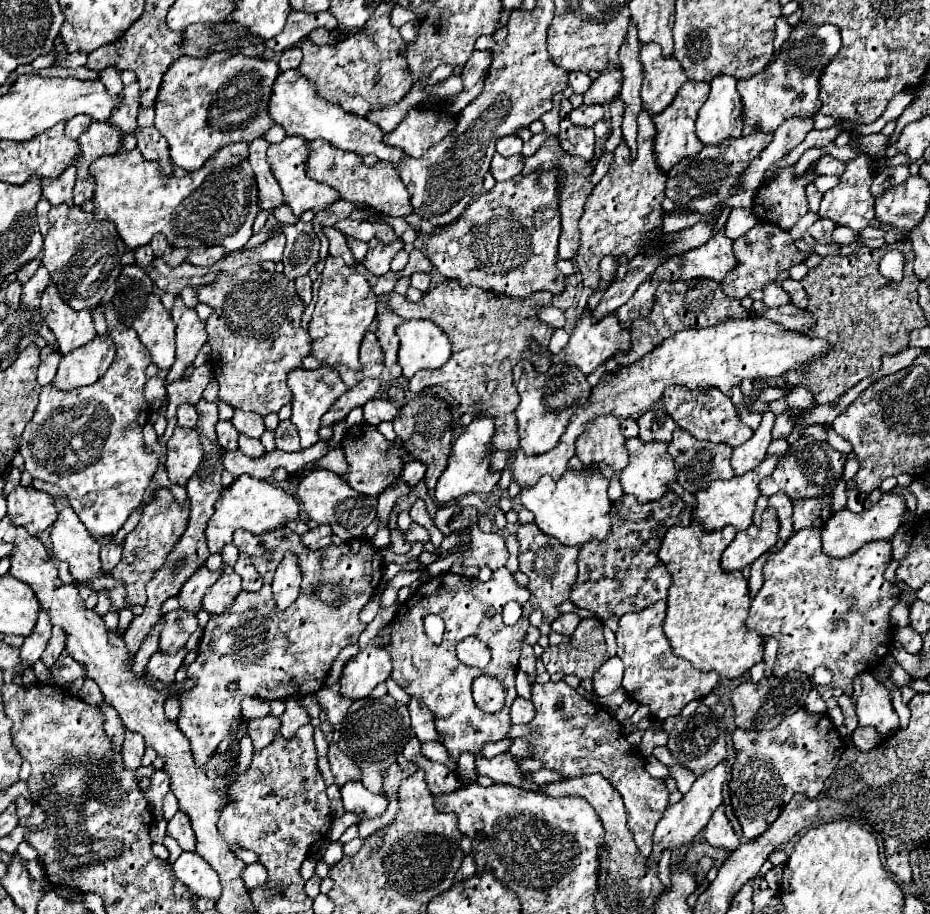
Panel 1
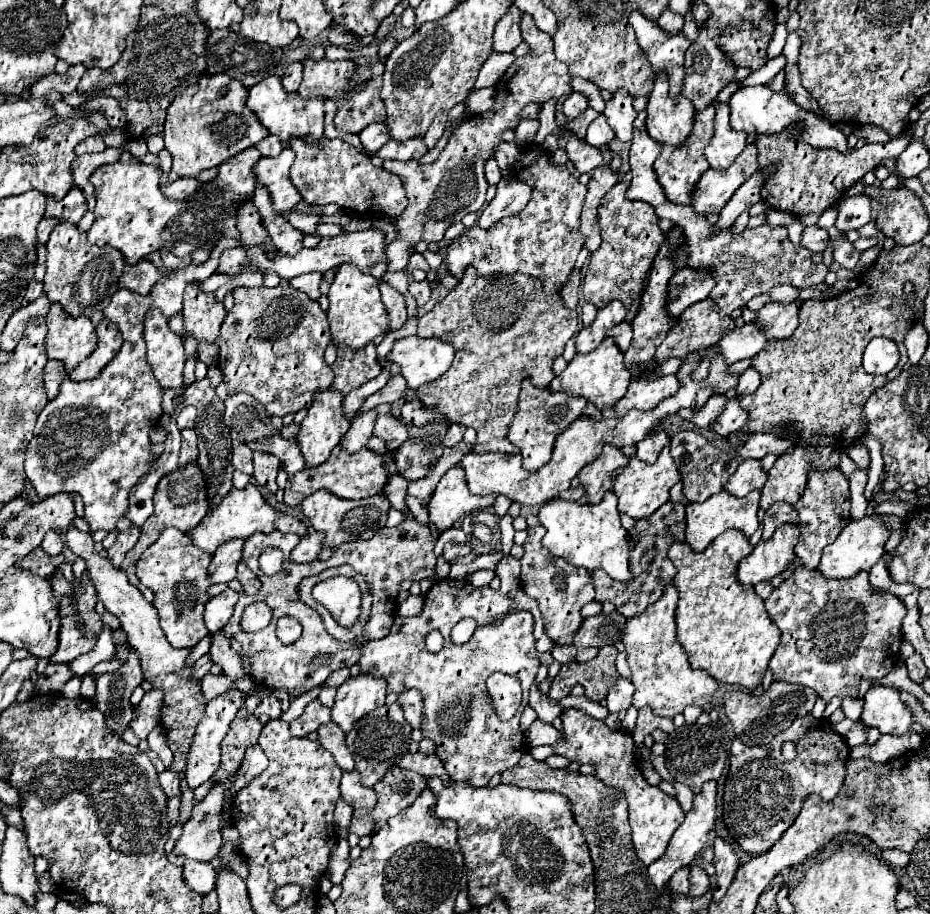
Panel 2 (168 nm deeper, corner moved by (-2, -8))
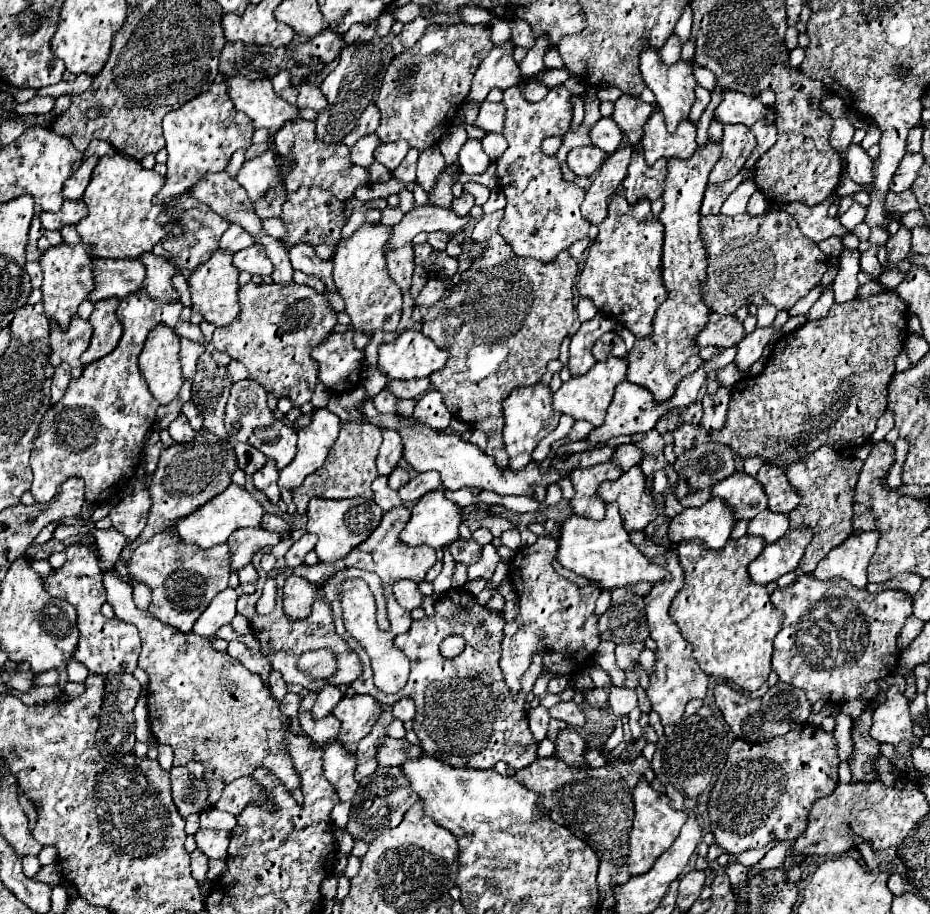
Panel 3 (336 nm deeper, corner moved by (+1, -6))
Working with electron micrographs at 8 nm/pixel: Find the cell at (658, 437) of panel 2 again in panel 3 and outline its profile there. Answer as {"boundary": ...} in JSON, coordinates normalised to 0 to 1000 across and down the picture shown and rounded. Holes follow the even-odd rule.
{"boundary":[[[677,485],[677,487],[667,487],[665,489],[665,493],[662,493],[662,498],[660,498],[660,502],[665,504],[665,509],[669,511],[669,515],[675,515],[677,511],[682,511],[682,509],[686,509],[688,504],[690,504],[690,491],[688,489],[682,489],[682,485]]]}

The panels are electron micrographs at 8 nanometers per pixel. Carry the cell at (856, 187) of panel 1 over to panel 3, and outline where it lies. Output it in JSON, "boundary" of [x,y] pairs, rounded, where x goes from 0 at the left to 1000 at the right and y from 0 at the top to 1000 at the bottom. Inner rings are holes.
{"boundary":[[[916,222],[914,229],[903,237],[903,244],[905,244],[912,253],[916,253],[923,244],[929,242],[929,237],[931,237],[931,226],[925,224],[925,222]]]}

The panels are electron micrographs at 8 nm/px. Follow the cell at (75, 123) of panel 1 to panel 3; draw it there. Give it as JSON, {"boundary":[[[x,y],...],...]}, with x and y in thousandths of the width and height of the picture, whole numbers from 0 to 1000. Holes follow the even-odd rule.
{"boundary":[[[99,154],[97,159],[95,159],[95,163],[90,165],[90,170],[95,172],[95,170],[105,170],[105,172],[110,172],[110,170],[125,170],[125,165],[123,165],[123,161],[118,159],[118,156],[114,156],[114,154]]]}

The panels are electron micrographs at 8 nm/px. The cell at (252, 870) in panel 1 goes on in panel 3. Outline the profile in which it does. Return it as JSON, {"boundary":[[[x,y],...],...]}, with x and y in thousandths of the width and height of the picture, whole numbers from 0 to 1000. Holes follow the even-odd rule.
{"boundary":[[[234,940],[234,942],[226,942],[226,951],[224,951],[224,962],[232,964],[239,960],[239,955],[243,953],[243,940]]]}

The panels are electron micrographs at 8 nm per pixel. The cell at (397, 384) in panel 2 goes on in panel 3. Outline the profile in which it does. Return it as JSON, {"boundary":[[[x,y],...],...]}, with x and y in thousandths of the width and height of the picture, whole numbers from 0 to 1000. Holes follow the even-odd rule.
{"boundary":[[[443,415],[443,417],[417,417],[415,426],[419,426],[419,430],[428,437],[449,437],[452,432],[456,432],[462,423],[462,415]]]}

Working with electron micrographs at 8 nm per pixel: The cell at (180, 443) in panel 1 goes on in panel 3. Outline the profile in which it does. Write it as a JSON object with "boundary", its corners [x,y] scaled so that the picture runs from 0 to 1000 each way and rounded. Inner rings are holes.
{"boundary":[[[194,454],[187,463],[183,463],[181,472],[189,485],[204,485],[204,482],[209,482],[209,476],[211,476],[211,472],[204,467],[204,463],[198,454]]]}

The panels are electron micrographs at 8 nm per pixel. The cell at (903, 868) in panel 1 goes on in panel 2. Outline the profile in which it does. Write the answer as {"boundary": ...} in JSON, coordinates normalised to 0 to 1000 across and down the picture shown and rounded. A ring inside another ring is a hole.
{"boundary":[[[949,929],[947,931],[947,940],[965,951],[973,951],[977,944],[977,933],[969,931],[969,929]]]}

